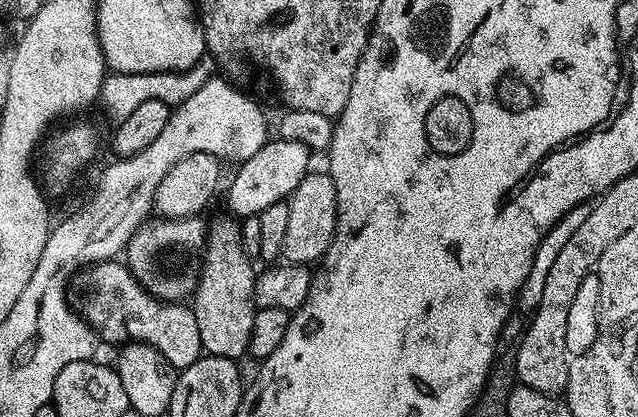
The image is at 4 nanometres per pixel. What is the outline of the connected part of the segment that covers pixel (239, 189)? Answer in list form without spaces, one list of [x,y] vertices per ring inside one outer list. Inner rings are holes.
[[[280,137],[270,138],[236,168],[237,176],[229,187],[229,207],[234,211],[232,214],[237,217],[261,215],[263,209],[288,200],[293,190],[303,181],[303,177],[310,174],[309,158],[311,152],[307,145]]]

